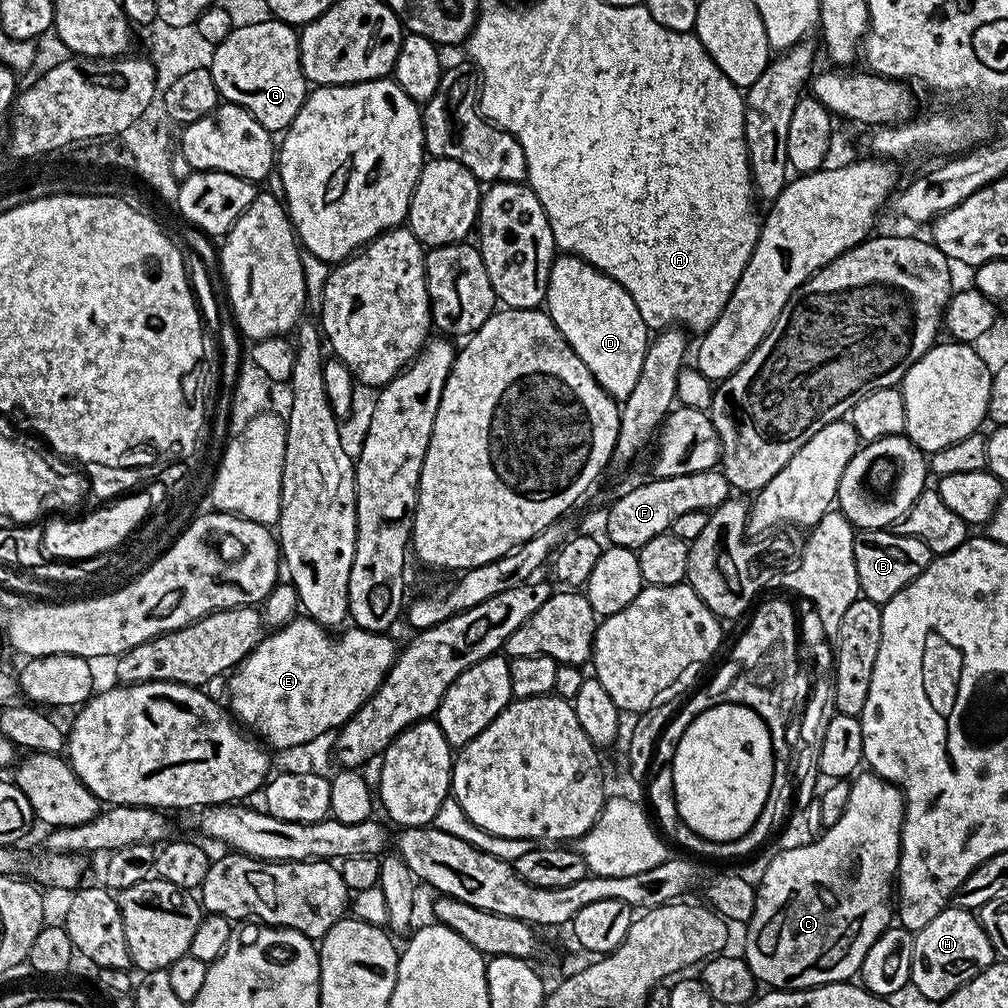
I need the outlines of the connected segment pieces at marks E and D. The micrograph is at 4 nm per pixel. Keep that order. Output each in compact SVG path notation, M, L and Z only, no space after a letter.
M293 618L268 633L227 677L227 707L249 733L255 734L272 750L302 746L340 729L371 698L374 690L382 686L398 651L398 644L391 640L391 635L348 626L336 634L341 636L336 636L318 622L307 618Z
M560 254L550 266L546 311L602 390L623 402L637 385L650 341L650 330L638 314L634 298L613 276L590 266L581 256Z

